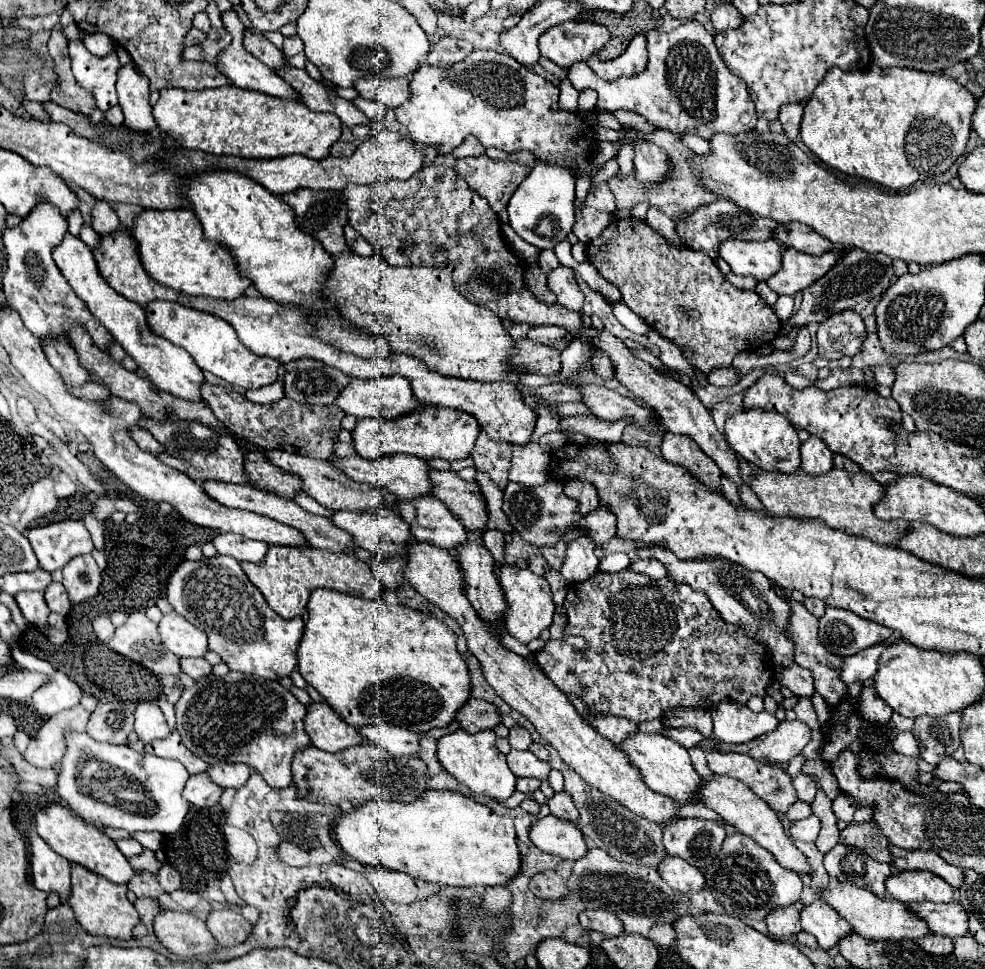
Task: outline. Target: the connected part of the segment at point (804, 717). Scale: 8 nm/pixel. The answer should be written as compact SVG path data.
M802 698L796 706L794 706L794 712L796 712L796 718L798 720L802 720L808 728L818 728L818 730L822 730L822 724L816 720L816 712L814 712L814 708L812 708L812 702L810 702L810 698Z

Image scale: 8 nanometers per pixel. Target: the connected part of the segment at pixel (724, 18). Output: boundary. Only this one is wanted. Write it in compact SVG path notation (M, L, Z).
M720 4L712 14L712 24L718 32L722 30L728 30L728 28L740 28L744 24L744 16L732 6L732 4Z

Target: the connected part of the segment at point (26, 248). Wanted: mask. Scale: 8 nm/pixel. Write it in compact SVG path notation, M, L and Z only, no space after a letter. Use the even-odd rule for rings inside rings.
M40 204L40 208L32 210L32 216L28 220L22 220L20 226L10 228L4 232L4 248L8 256L8 270L4 276L4 294L8 300L8 308L16 310L24 322L24 326L38 338L62 338L70 342L70 328L82 326L92 342L102 350L110 352L110 346L114 344L114 338L108 334L108 330L88 312L88 306L84 300L80 300L72 288L66 284L62 272L58 270L56 262L52 260L52 250L64 240L64 234L68 230L68 222L56 212L56 208L48 208L48 204Z

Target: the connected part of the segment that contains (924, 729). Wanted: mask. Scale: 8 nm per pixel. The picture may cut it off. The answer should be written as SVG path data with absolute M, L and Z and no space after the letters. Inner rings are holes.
M950 712L948 716L932 718L920 716L914 720L912 734L918 740L922 758L930 764L938 764L960 746L962 714Z

